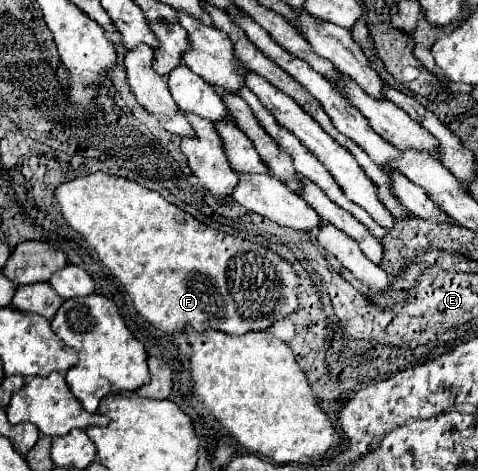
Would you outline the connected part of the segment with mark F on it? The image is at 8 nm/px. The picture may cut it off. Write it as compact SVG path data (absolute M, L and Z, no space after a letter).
M96 171L88 177L62 183L56 189L54 205L62 211L66 223L96 249L100 261L122 281L136 311L160 331L180 333L186 325L192 325L196 331L210 327L230 335L244 335L250 331L264 331L300 309L296 291L300 285L298 273L284 257L270 253L264 247L260 251L258 243L200 223L192 215L162 199L156 191L150 191L126 177Z

